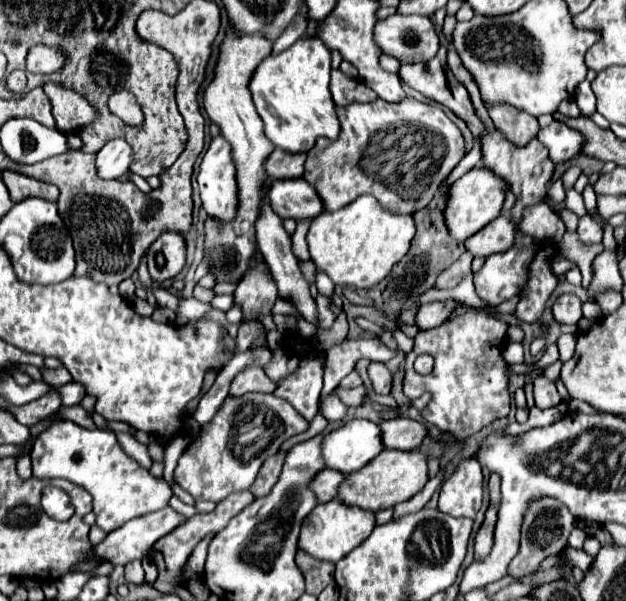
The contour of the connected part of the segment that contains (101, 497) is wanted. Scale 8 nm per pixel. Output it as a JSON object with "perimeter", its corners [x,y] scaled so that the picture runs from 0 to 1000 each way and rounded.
{"perimeter":[[[88,700],[72,714],[59,730],[50,747],[50,764],[53,764],[53,794],[59,797],[110,797],[113,804],[123,804],[126,810],[139,814],[149,824],[149,854],[155,857],[155,874],[174,887],[203,870],[206,864],[219,857],[232,857],[241,850],[254,850],[257,844],[267,844],[270,827],[276,824],[270,817],[270,807],[264,797],[248,797],[235,780],[228,780],[216,764],[203,760],[200,750],[193,747],[184,720],[165,717],[165,714],[133,714],[113,700]]]}

